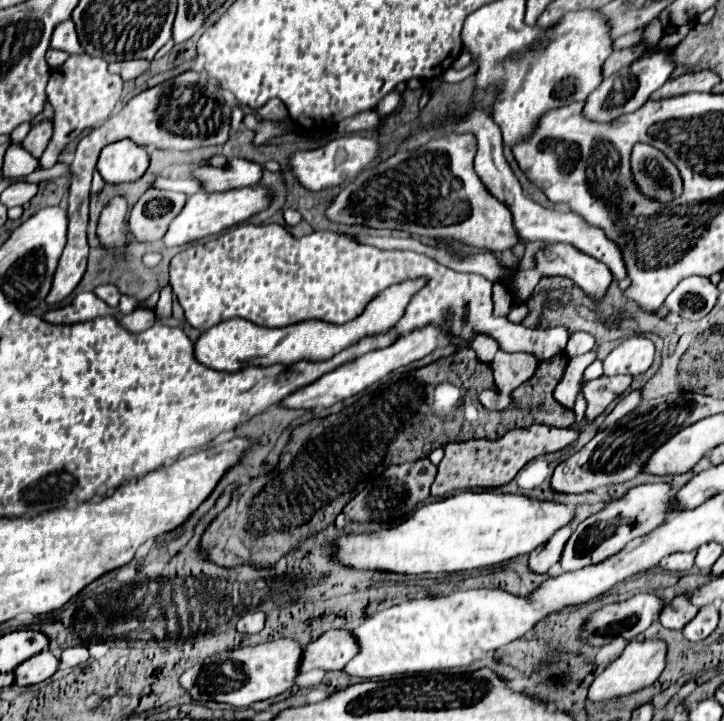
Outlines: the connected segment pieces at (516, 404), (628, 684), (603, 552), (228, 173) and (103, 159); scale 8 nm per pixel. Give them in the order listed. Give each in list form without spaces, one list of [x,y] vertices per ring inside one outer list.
[[[560,353],[560,357],[554,357],[552,361],[544,361],[538,365],[536,373],[532,375],[532,379],[528,379],[526,383],[522,383],[514,393],[512,393],[512,405],[506,411],[494,413],[494,417],[500,417],[502,427],[506,427],[506,433],[510,429],[518,429],[518,427],[530,427],[534,423],[546,423],[546,425],[554,425],[554,427],[570,427],[576,419],[572,409],[562,407],[556,399],[554,399],[554,389],[560,383],[560,377],[564,377],[568,365],[568,355]]]
[[[646,639],[646,641],[630,641],[624,649],[624,653],[610,663],[590,685],[588,691],[588,701],[592,703],[604,703],[608,699],[616,699],[616,697],[626,697],[632,695],[648,685],[652,685],[662,669],[664,669],[664,657],[666,657],[666,643],[660,639]]]
[[[666,483],[638,485],[630,489],[624,497],[620,497],[618,501],[612,501],[606,509],[602,509],[596,515],[590,515],[576,527],[572,537],[566,541],[560,557],[562,571],[576,571],[586,565],[608,559],[612,553],[622,551],[628,541],[642,537],[644,533],[664,523],[666,517],[674,513],[674,509],[676,509],[676,499],[674,499],[674,493],[670,491],[670,485]]]
[[[230,159],[226,167],[200,167],[194,177],[202,181],[206,191],[226,191],[236,187],[254,187],[262,179],[262,165],[248,159]]]
[[[120,139],[102,149],[98,157],[98,171],[108,183],[136,181],[148,169],[148,153],[132,139]]]

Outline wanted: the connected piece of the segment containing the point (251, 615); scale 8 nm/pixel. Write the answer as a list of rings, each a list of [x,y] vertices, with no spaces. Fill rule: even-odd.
[[[252,609],[247,611],[246,615],[238,621],[238,631],[242,633],[248,633],[248,635],[256,635],[264,629],[264,623],[266,623],[266,615],[259,609]]]

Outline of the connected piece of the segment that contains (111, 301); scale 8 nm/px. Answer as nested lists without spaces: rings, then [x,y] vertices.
[[[100,285],[96,291],[96,297],[100,297],[104,303],[108,303],[110,307],[118,307],[122,293],[114,287],[114,285]]]

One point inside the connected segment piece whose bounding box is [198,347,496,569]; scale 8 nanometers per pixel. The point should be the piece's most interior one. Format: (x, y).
(326, 461)

